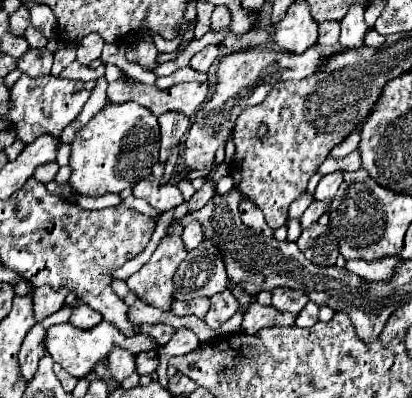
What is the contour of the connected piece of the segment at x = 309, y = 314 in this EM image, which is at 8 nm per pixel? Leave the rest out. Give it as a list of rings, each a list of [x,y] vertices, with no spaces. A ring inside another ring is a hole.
[[[309,302],[309,304],[297,314],[295,326],[299,326],[299,328],[311,328],[311,326],[317,322],[317,316],[319,316],[319,306],[317,306],[315,302]]]

